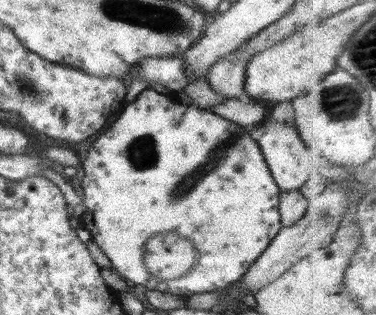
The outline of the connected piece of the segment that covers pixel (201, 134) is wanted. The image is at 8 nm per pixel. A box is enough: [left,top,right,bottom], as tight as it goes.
[80,87,283,297]

